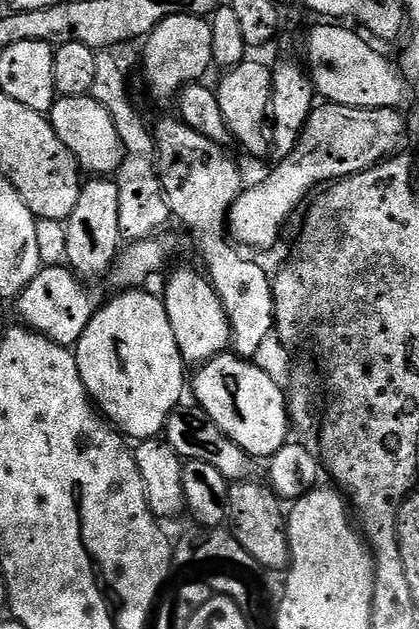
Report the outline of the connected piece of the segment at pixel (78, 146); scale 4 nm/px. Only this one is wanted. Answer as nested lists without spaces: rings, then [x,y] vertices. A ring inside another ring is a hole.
[[[90,94],[58,98],[47,118],[52,123],[59,141],[63,141],[67,149],[71,149],[82,172],[93,177],[109,177],[117,172],[124,155],[119,135],[116,133],[111,113]]]

